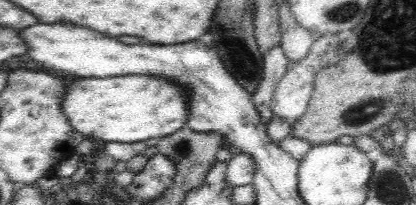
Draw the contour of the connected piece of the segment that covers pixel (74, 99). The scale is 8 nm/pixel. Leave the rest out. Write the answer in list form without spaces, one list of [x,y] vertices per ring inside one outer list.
[[[148,75],[68,79],[59,97],[62,113],[70,127],[88,139],[100,139],[106,143],[138,143],[146,139],[163,138],[185,125],[187,111],[183,89],[163,77]]]

